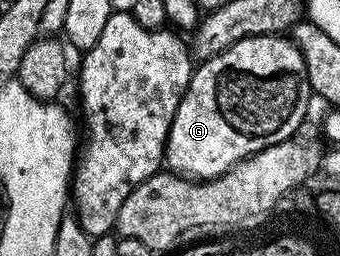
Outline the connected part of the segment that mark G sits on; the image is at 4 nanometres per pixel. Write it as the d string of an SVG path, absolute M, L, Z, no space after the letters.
M288 36L245 37L227 47L209 61L200 62L189 80L189 89L183 95L171 123L165 144L168 172L190 179L208 179L227 172L235 163L263 151L280 141L288 141L305 121L311 90L307 67L299 47Z

